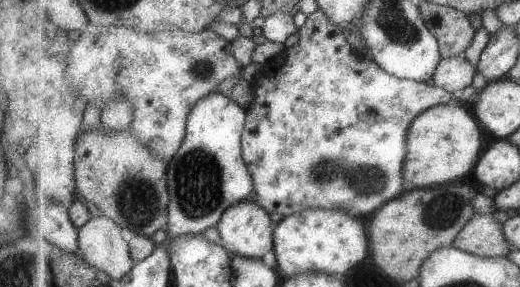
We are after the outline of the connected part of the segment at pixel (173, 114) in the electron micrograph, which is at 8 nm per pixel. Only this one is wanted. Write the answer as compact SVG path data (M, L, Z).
M90 23L75 35L74 43L68 59L68 75L77 93L88 103L96 104L100 115L111 102L123 97L133 106L133 119L129 128L131 133L156 158L160 157L160 160L168 163L186 138L188 119L193 108L204 97L216 92L220 83L231 77L243 77L245 71L244 65L233 53L233 43L209 30L201 33L183 30L138 32L125 26L96 26Z

